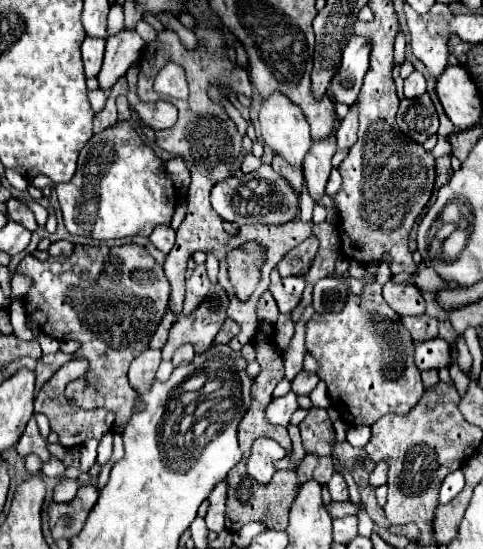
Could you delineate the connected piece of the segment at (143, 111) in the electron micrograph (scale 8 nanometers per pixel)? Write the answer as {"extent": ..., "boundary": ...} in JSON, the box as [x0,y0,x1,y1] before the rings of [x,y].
{"extent":[126,64,176,130],"boundary":[[[134,64],[126,78],[128,78],[128,104],[130,110],[138,114],[140,124],[152,128],[152,130],[164,130],[176,122],[176,106],[166,102],[166,100],[156,100],[156,102],[142,102],[136,94],[136,76],[138,76],[138,66]]]}

